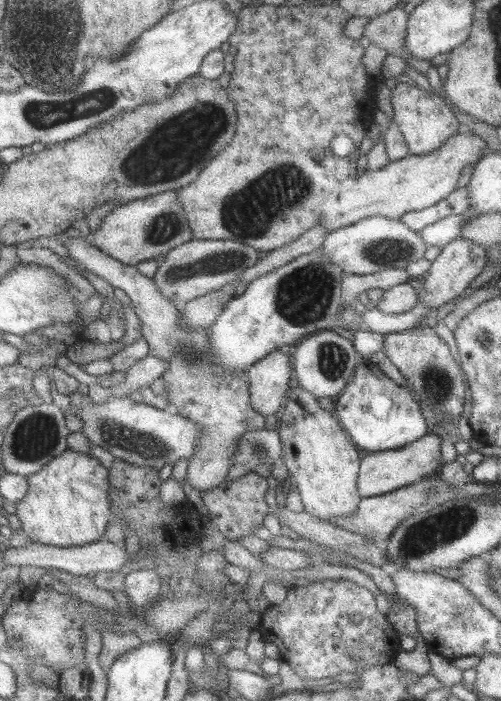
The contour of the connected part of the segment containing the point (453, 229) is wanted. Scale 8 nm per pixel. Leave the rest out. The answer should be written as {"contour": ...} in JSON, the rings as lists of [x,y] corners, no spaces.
{"contour":[[[468,209],[463,214],[447,216],[444,219],[437,220],[436,223],[428,224],[427,227],[422,228],[418,233],[427,246],[438,246],[442,248],[448,242],[459,237],[466,221],[469,221],[471,217],[475,216],[475,212]]]}

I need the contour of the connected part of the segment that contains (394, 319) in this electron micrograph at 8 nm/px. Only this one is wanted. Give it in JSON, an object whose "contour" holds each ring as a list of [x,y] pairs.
{"contour":[[[416,303],[407,312],[391,314],[384,313],[373,306],[362,313],[362,317],[364,318],[364,322],[366,322],[366,326],[368,326],[367,330],[386,335],[414,328],[418,320],[429,314],[434,315],[435,310],[436,308],[426,307],[421,303]]]}

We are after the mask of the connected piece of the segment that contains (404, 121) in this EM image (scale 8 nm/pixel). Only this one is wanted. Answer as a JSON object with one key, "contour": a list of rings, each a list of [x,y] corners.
{"contour":[[[397,84],[392,90],[394,105],[394,122],[407,144],[409,154],[424,155],[436,151],[445,144],[449,136],[456,135],[461,129],[457,116],[449,109],[449,102],[438,95],[420,90],[411,84]]]}

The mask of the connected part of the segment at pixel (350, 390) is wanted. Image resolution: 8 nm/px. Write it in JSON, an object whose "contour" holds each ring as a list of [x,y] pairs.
{"contour":[[[366,359],[357,367],[351,382],[334,400],[332,410],[356,445],[369,452],[398,449],[427,433],[419,404],[413,400],[411,391],[407,392],[375,363]]]}

